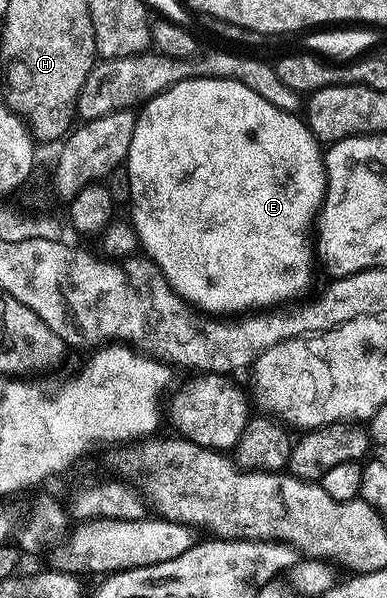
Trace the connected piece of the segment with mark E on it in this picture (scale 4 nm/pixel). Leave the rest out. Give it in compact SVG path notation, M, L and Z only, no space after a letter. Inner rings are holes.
M202 75L188 77L186 81L162 89L138 110L133 127L133 143L129 143L129 155L125 162L127 189L131 192L129 220L139 236L142 252L147 252L144 254L162 271L173 291L208 315L246 315L252 310L279 307L298 298L302 294L299 292L311 281L313 245L310 240L307 242L307 232L310 229L312 232L313 222L323 204L323 196L327 194L327 166L321 143L307 130L304 118L295 115L286 109L278 109L269 103L269 99L257 95L257 91L249 91L245 83Z

